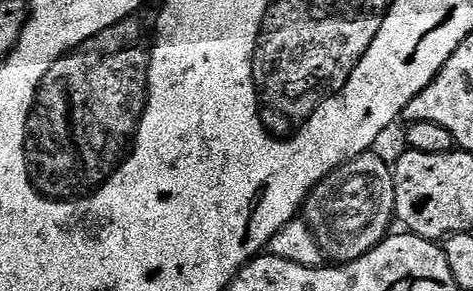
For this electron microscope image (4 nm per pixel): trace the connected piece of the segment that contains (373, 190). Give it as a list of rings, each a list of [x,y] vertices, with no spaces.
[[[372,151],[357,155],[349,163],[345,163],[337,171],[333,171],[312,191],[307,198],[307,204],[301,210],[302,220],[306,221],[312,233],[318,239],[320,246],[325,250],[332,262],[342,263],[352,261],[365,255],[373,247],[377,247],[388,236],[395,215],[395,174],[392,166],[387,165],[378,157],[378,152]]]

